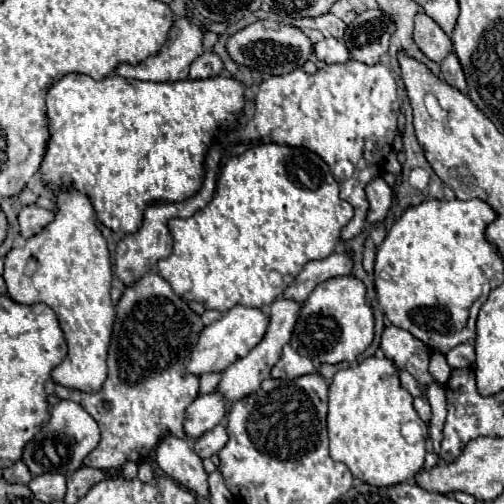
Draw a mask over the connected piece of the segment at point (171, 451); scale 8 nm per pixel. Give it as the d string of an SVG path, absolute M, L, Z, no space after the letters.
M165 435L157 445L155 461L165 475L171 475L179 485L191 489L199 497L207 497L207 473L201 465L201 457L185 439Z

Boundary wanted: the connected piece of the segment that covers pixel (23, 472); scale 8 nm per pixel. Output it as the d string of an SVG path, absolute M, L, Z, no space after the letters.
M17 461L17 463L13 463L11 467L3 469L3 477L5 477L7 481L11 481L11 483L23 483L23 485L27 485L27 483L33 479L31 471L27 469L27 465L25 465L23 461Z

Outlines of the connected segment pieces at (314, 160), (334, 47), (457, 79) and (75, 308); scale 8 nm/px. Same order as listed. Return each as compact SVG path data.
M277 143L257 145L257 147L247 149L243 155L231 157L227 161L227 165L221 169L213 199L203 209L199 209L193 217L187 217L187 219L175 217L167 223L169 233L173 237L173 253L169 259L159 261L159 275L171 285L171 289L179 297L183 297L187 301L197 301L205 309L217 309L223 313L223 311L229 311L235 303L243 303L245 307L267 307L277 297L281 297L285 287L297 277L297 273L305 267L305 263L309 263L311 259L325 259L327 255L331 255L335 251L335 245L341 241L341 229L349 223L351 215L353 215L353 207L347 201L339 199L339 183L335 181L331 169L315 153L311 153L303 147L287 147L287 145L277 145Z
M333 37L313 43L313 55L325 63L347 63L351 59L347 55L347 47L343 47L343 41Z
M449 53L445 57L445 61L441 63L441 77L453 85L455 89L459 89L461 93L467 93L467 81L465 81L465 75L463 75L463 69L459 65L459 59L455 53Z
M65 185L55 191L55 219L23 247L5 257L5 283L13 301L23 305L47 303L61 323L69 353L53 369L53 381L79 391L99 391L107 379L107 349L115 321L111 303L111 259L107 241L95 225L95 209L87 195Z

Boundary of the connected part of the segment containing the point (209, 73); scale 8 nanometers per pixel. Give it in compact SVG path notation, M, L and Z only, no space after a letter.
M207 51L203 55L199 55L191 65L189 65L189 79L207 79L207 77L215 77L223 73L223 63L221 59Z

